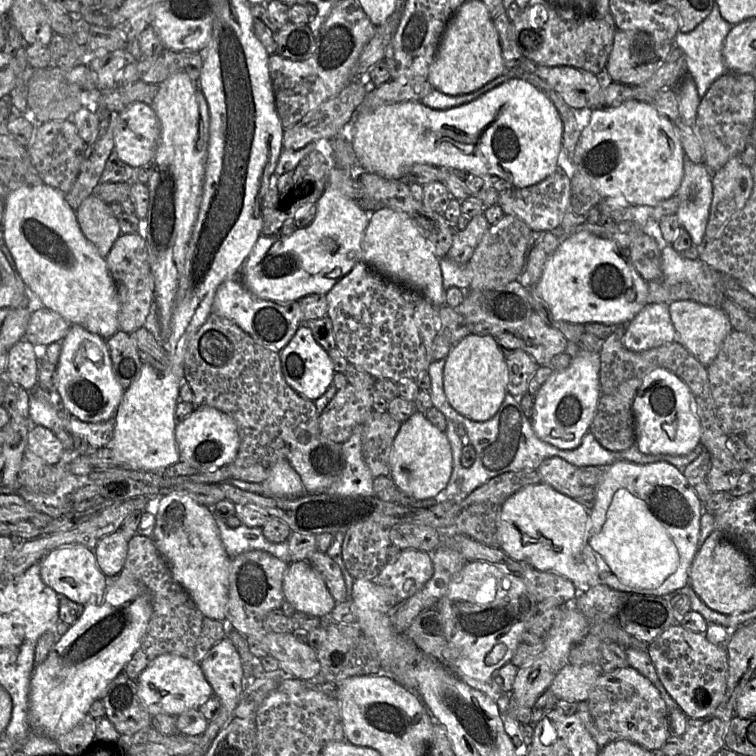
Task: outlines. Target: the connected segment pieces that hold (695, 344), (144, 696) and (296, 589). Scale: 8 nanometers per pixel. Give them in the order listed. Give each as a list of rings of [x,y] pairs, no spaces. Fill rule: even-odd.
[[[690,300],[670,303],[669,314],[681,343],[701,364],[709,366],[717,356],[724,339],[734,329],[727,313],[720,307],[712,307]]]
[[[176,654],[158,656],[140,674],[137,685],[138,694],[150,716],[178,716],[187,710],[198,709],[207,697],[214,694],[200,664]]]
[[[307,560],[290,563],[283,577],[283,593],[285,601],[291,603],[298,612],[317,617],[329,617],[336,605],[325,582],[311,567]]]

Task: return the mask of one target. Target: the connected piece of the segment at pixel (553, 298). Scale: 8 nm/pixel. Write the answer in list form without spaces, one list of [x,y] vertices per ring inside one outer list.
[[[584,225],[581,230],[561,239],[557,250],[548,257],[540,280],[533,287],[534,291],[557,320],[580,324],[626,325],[647,305],[648,282],[639,275],[616,242],[590,233],[584,229]]]

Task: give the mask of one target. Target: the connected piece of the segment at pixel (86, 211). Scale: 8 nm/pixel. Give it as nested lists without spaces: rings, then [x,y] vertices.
[[[91,194],[83,201],[76,213],[80,228],[86,238],[98,249],[102,256],[107,257],[115,241],[121,235],[118,219],[113,215],[110,204]]]

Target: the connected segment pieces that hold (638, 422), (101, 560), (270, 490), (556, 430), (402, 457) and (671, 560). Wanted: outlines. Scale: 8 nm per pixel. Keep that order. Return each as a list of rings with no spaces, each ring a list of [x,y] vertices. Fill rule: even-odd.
[[[656,368],[643,379],[631,404],[635,421],[635,443],[646,455],[686,455],[700,443],[701,426],[689,387],[675,374]]]
[[[120,529],[102,537],[93,549],[99,568],[107,577],[118,575],[124,566],[128,542]]]
[[[280,458],[273,464],[262,484],[265,495],[281,499],[296,498],[305,493],[299,474],[285,458]]]
[[[579,351],[570,365],[551,376],[534,397],[531,426],[536,436],[560,450],[577,448],[589,431],[600,398],[600,353]]]
[[[421,412],[401,424],[390,456],[390,477],[397,488],[416,500],[435,499],[452,474],[452,449],[445,432],[434,426]]]
[[[617,461],[609,466],[600,466],[605,469],[604,475],[595,487],[596,500],[591,514],[588,516],[587,540],[594,552],[598,566],[599,584],[608,586],[611,589],[632,593],[654,595],[660,597],[670,596],[677,590],[689,584],[689,570],[699,550],[700,518],[703,512],[703,504],[683,475],[683,472],[672,464],[665,461],[649,464],[635,464],[629,461]]]

